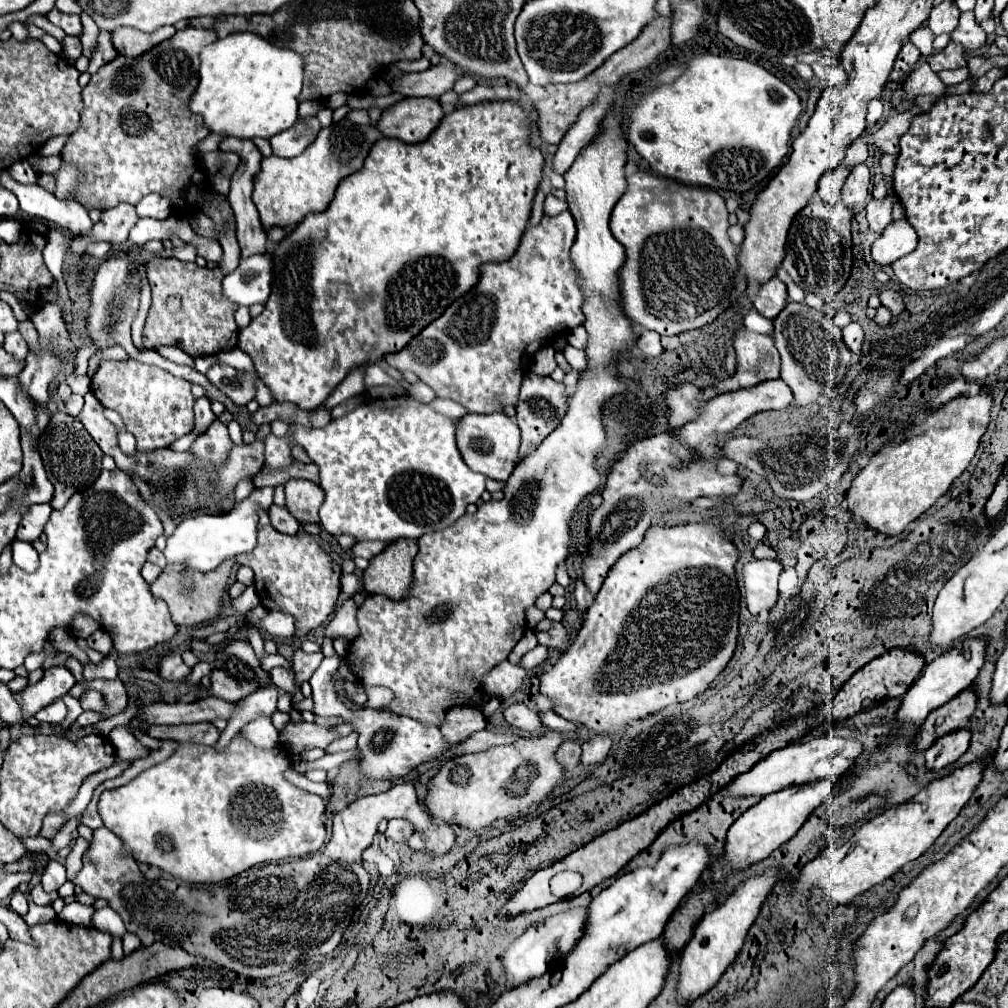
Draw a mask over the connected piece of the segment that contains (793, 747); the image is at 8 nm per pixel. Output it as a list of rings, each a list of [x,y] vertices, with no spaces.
[[[817,737],[809,739],[807,743],[789,743],[783,749],[773,751],[763,761],[759,761],[753,769],[739,775],[733,783],[729,793],[731,795],[769,795],[783,791],[787,787],[813,783],[813,781],[829,781],[837,783],[849,769],[853,769],[863,755],[863,745],[857,739],[843,739],[843,737]]]

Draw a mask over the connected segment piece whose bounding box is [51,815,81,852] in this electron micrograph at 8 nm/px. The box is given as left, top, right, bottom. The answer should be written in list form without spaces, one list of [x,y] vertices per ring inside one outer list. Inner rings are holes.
[[[81,815],[68,821],[52,839],[51,843],[56,852],[70,845],[72,841],[72,832],[78,828],[80,824],[80,818]]]

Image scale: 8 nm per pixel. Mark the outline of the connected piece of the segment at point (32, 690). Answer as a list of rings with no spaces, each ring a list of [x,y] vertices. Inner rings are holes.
[[[51,667],[45,669],[45,675],[39,683],[29,685],[27,689],[21,691],[23,703],[25,703],[25,713],[33,717],[39,709],[47,707],[55,699],[61,699],[69,689],[75,685],[73,673],[69,673],[67,667]]]

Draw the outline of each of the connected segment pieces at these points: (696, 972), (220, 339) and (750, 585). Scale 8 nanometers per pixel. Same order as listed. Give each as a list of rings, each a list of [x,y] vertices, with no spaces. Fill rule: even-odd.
[[[767,871],[755,879],[747,879],[719,909],[703,915],[699,921],[699,927],[695,927],[695,935],[685,947],[683,961],[681,961],[681,979],[677,985],[677,999],[681,1003],[695,1001],[703,993],[707,993],[725,973],[725,969],[735,961],[737,953],[743,947],[745,935],[751,927],[751,923],[759,915],[759,907],[771,893],[771,887],[775,885],[775,871]]]
[[[155,257],[147,263],[147,279],[153,289],[153,303],[149,307],[147,323],[143,329],[143,345],[147,349],[155,349],[159,345],[171,345],[179,347],[191,357],[205,357],[237,347],[239,329],[234,319],[237,307],[235,303],[227,303],[227,299],[223,299],[221,267],[207,269],[207,267],[197,267],[197,263],[183,263],[175,257],[167,259]],[[169,297],[181,299],[179,311],[171,313],[167,309]]]
[[[753,559],[743,567],[743,581],[747,589],[747,609],[757,615],[763,609],[773,609],[779,597],[777,579],[783,571],[779,561]]]

